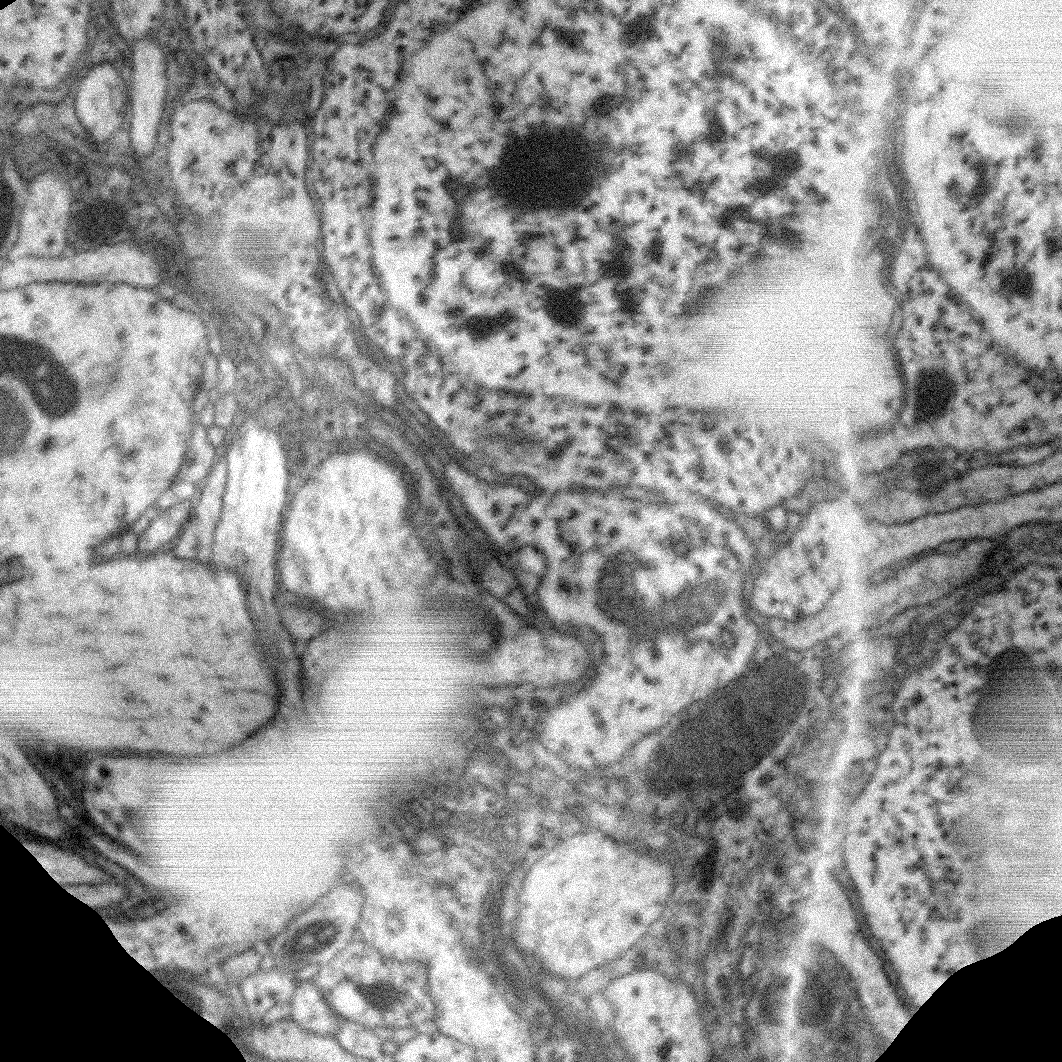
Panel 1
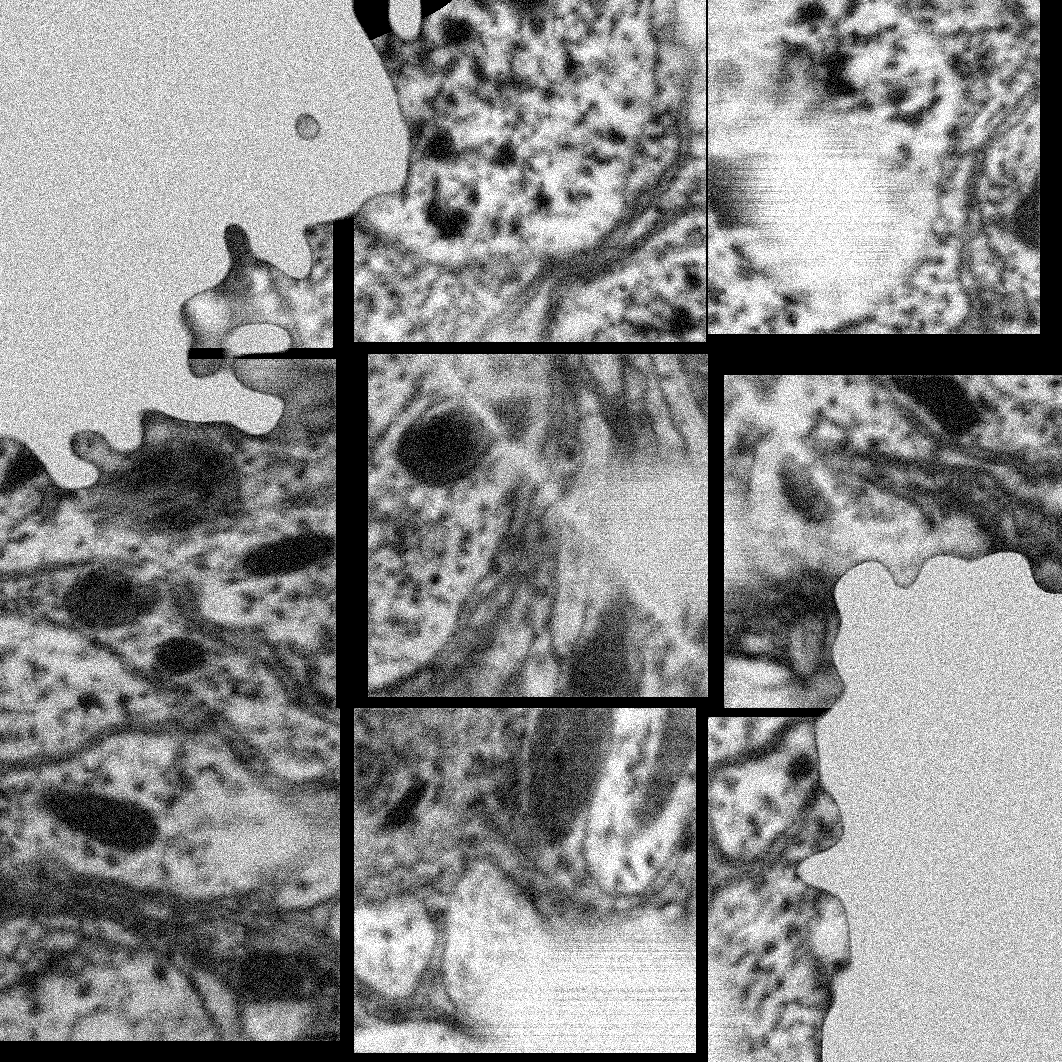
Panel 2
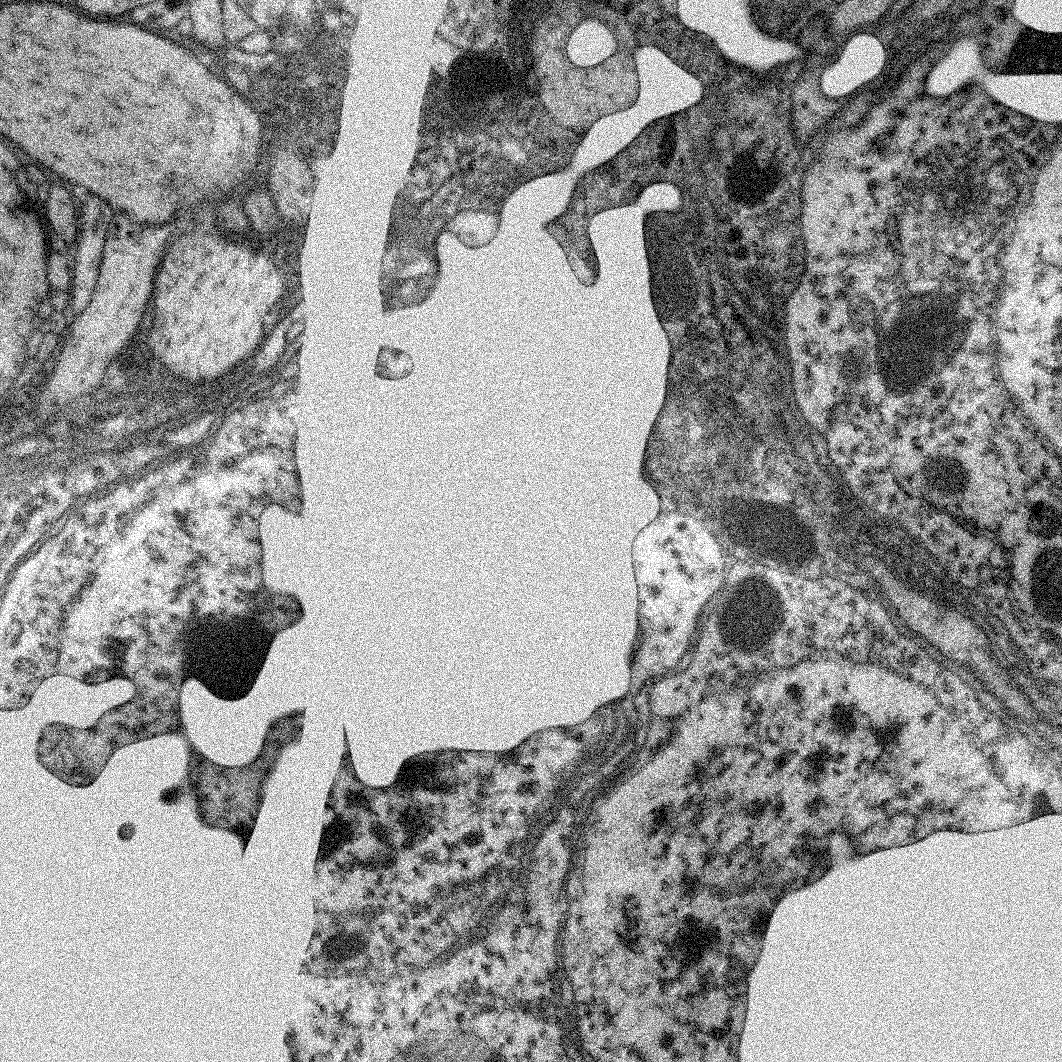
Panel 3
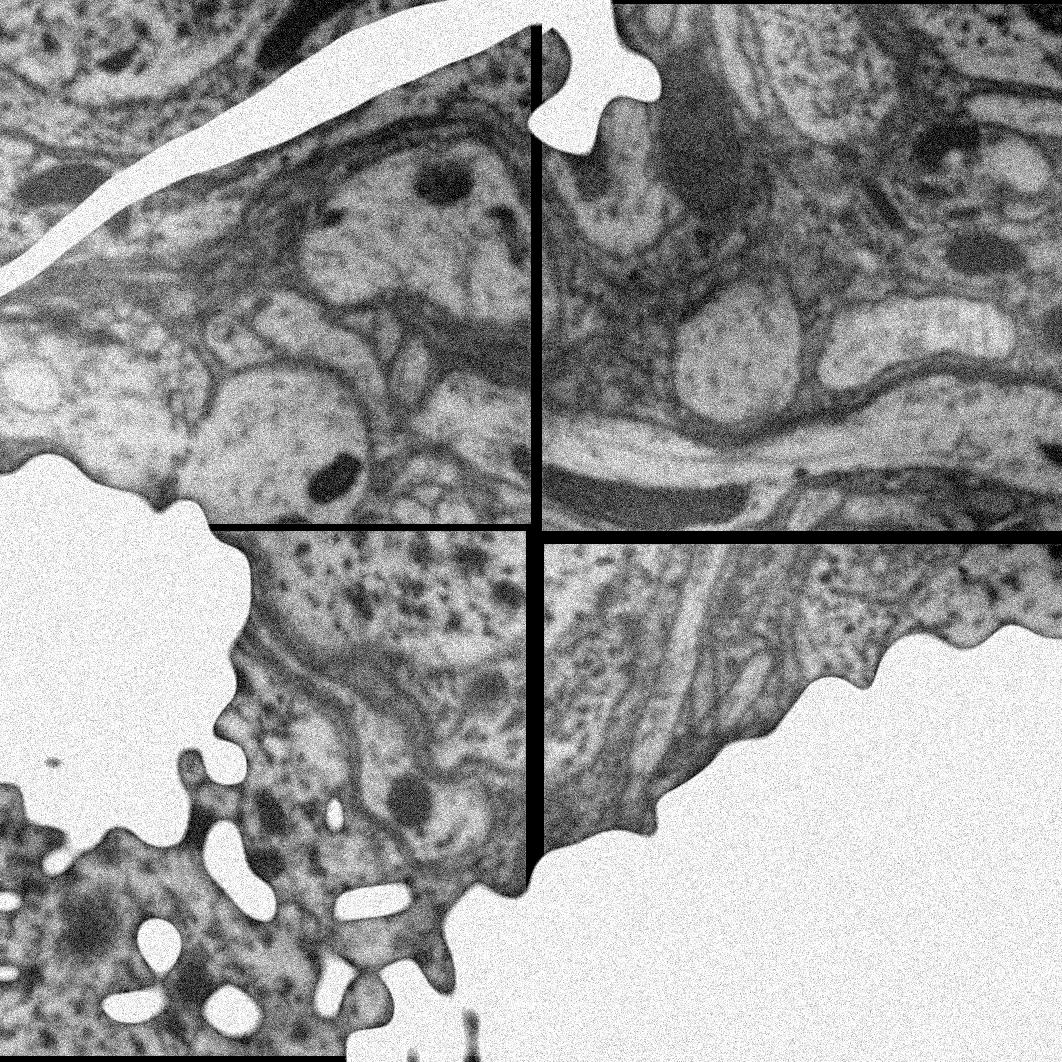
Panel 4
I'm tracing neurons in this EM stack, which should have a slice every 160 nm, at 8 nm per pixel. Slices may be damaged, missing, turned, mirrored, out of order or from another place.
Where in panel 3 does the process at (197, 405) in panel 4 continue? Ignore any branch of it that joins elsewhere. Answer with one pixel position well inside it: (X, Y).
(58, 212)

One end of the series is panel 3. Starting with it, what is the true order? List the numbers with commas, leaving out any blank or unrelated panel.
3, 1, 2, 4

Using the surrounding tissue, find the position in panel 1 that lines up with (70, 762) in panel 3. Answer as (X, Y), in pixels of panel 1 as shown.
(444, 27)

